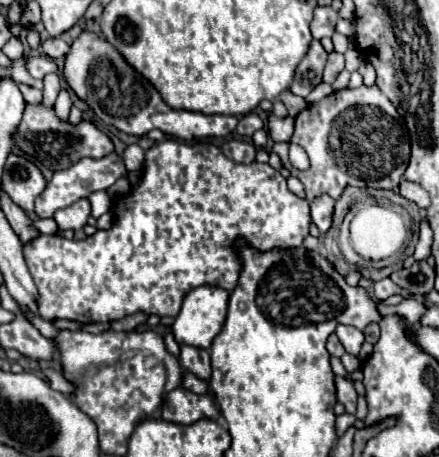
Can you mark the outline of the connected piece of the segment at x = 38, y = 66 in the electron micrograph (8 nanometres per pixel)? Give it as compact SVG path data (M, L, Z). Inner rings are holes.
M32 56L28 60L28 72L34 78L44 78L44 74L48 74L48 72L58 72L58 64L46 56Z

